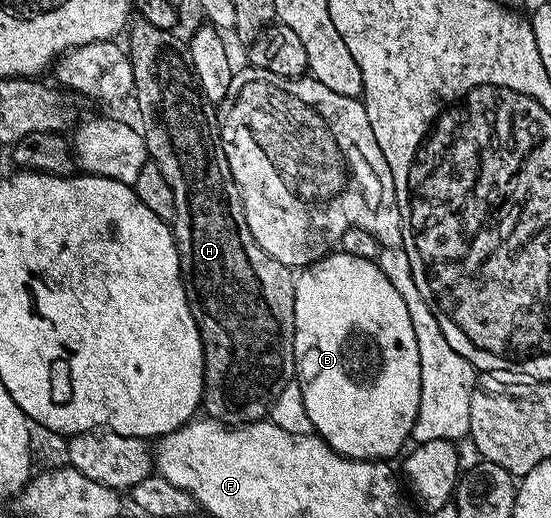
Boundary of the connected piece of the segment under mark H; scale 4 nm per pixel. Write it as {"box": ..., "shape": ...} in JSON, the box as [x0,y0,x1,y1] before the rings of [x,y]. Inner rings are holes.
{"box":[128,17,296,425],"shape":[[[138,17],[129,24],[128,54],[132,61],[132,73],[134,74],[133,94],[138,95],[138,111],[142,114],[142,124],[140,130],[142,138],[146,141],[146,154],[156,165],[160,165],[160,173],[164,173],[164,181],[172,185],[172,197],[174,198],[174,218],[172,220],[172,230],[174,240],[178,246],[178,256],[180,257],[180,273],[182,274],[182,284],[186,300],[190,306],[190,318],[196,325],[200,333],[202,342],[202,402],[205,414],[211,419],[217,419],[219,423],[227,425],[241,425],[244,423],[256,423],[267,418],[270,406],[280,397],[280,392],[284,390],[284,385],[288,385],[295,378],[294,373],[294,310],[296,309],[296,293],[294,292],[295,272],[291,268],[280,265],[252,237],[248,229],[246,220],[248,211],[244,206],[241,191],[238,189],[238,181],[234,178],[234,171],[230,167],[230,160],[226,154],[225,147],[222,146],[222,137],[218,133],[218,111],[215,104],[207,99],[202,91],[200,81],[194,72],[194,62],[190,56],[189,46],[177,39],[174,31],[156,29],[156,25],[148,25]]]}

